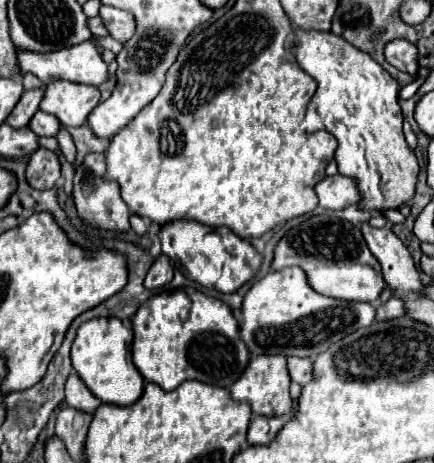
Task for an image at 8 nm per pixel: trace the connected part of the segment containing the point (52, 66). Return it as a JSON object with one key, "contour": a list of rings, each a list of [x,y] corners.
{"contour":[[[90,42],[76,44],[72,48],[62,48],[60,52],[48,52],[48,54],[44,54],[44,52],[42,54],[40,52],[22,52],[16,48],[16,60],[18,60],[20,74],[34,74],[44,84],[48,84],[50,80],[70,80],[70,82],[100,86],[108,78],[106,62],[102,60],[102,56],[96,52],[96,48]]]}

